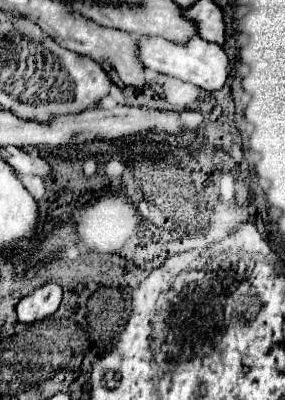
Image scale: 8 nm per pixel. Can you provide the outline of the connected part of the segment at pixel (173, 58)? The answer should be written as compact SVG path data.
M139 36L137 38L137 56L141 64L149 70L179 78L183 82L191 82L203 90L221 90L227 76L229 76L229 58L225 50L219 44L205 42L199 36L191 36L185 44L177 44L165 38L155 38L155 36Z

